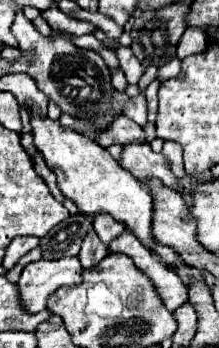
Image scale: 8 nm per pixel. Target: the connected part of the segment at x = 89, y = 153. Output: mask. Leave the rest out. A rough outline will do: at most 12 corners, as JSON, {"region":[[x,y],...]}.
{"region":[[32,115],[34,145],[86,215],[108,213],[168,267],[154,199],[96,141]]}

